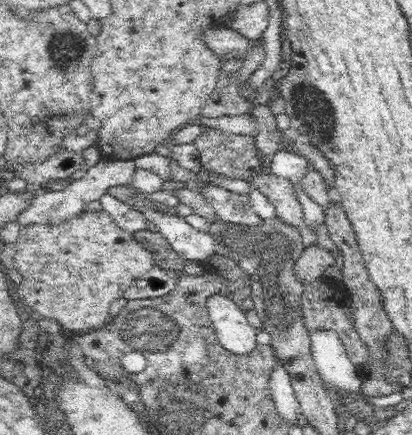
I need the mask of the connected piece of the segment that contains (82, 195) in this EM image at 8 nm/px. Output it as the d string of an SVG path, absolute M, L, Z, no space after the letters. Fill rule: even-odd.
M104 158L86 171L86 175L82 179L70 180L69 185L65 188L50 186L39 190L38 194L32 198L31 204L18 214L17 221L21 228L30 227L30 225L50 225L52 227L52 225L60 225L62 221L70 221L72 217L85 211L86 203L99 200L110 187L116 184L130 184L136 169L133 160Z

